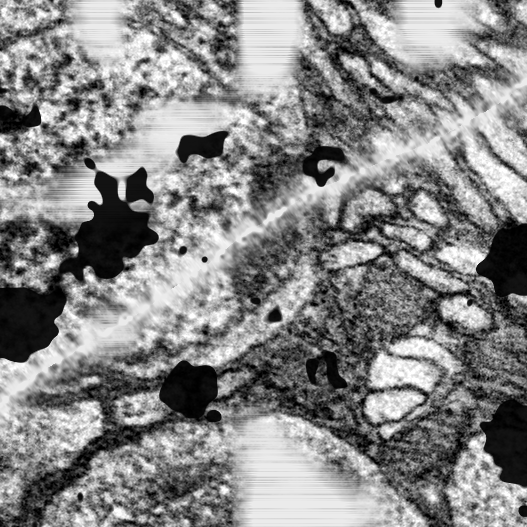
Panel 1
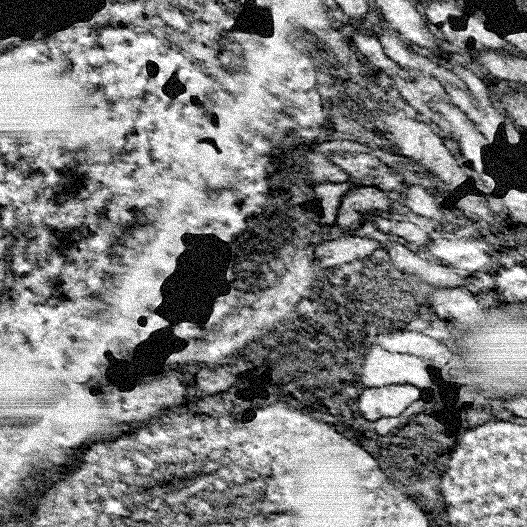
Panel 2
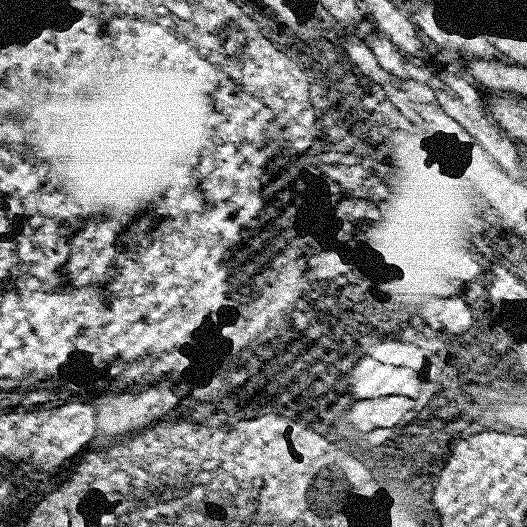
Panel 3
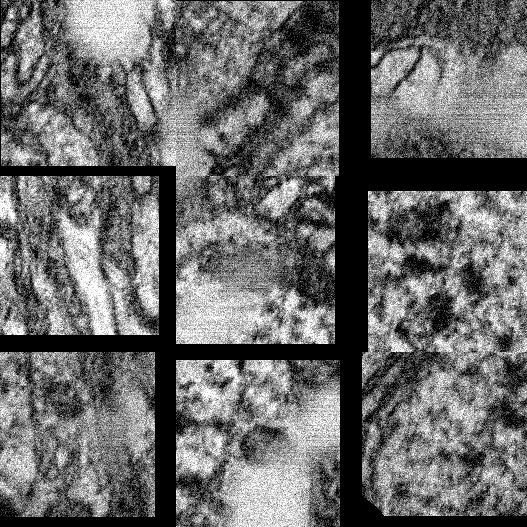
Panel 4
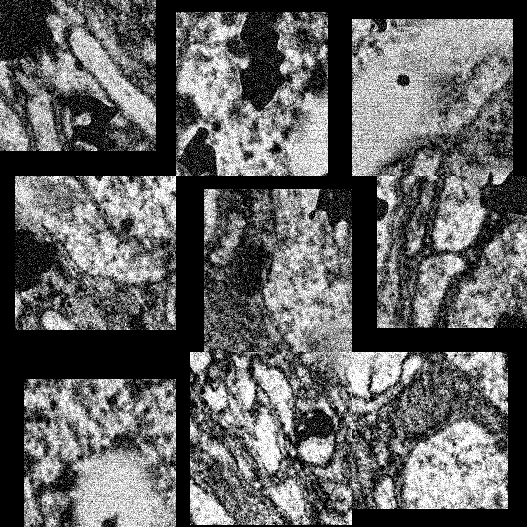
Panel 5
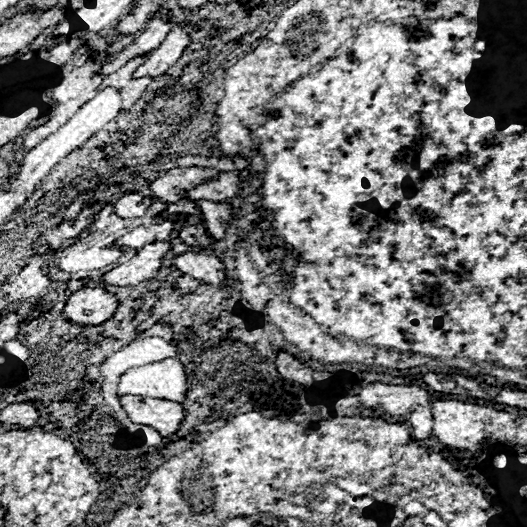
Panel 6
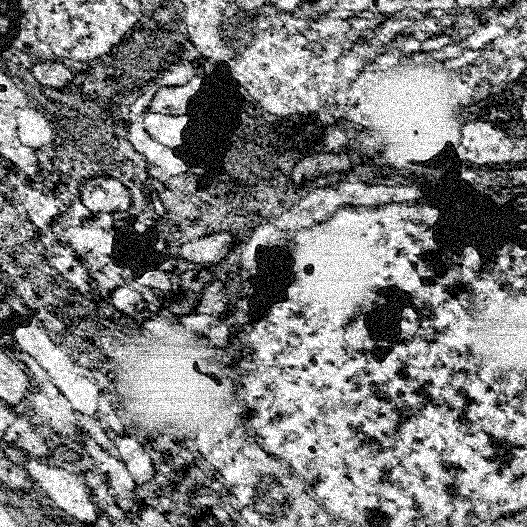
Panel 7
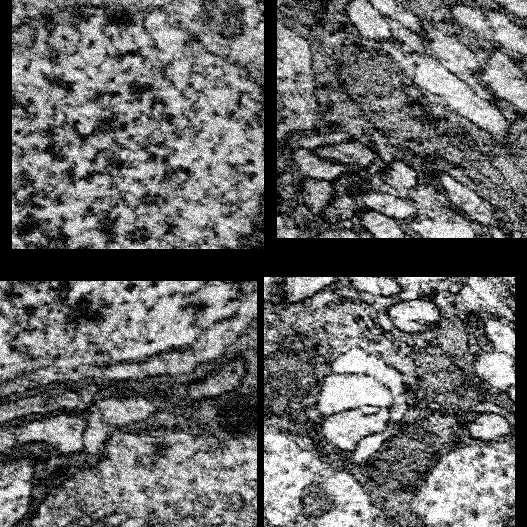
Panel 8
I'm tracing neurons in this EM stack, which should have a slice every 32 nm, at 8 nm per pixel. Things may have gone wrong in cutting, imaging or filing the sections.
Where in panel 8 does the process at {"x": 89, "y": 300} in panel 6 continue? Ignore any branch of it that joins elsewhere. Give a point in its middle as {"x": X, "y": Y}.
{"x": 417, "y": 316}

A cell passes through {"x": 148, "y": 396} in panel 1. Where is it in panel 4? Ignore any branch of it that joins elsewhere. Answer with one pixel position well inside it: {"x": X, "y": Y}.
{"x": 225, "y": 136}

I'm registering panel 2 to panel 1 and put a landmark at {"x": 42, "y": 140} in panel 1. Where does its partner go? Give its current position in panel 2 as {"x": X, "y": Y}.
{"x": 45, "y": 145}

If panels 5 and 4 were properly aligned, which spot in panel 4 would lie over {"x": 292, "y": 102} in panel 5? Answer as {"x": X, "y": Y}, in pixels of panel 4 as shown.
{"x": 475, "y": 313}

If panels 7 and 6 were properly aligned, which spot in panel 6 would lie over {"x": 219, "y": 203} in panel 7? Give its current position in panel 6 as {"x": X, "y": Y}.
{"x": 208, "y": 315}

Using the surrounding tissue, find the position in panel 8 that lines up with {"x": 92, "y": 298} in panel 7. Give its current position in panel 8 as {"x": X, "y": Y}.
{"x": 440, "y": 174}

